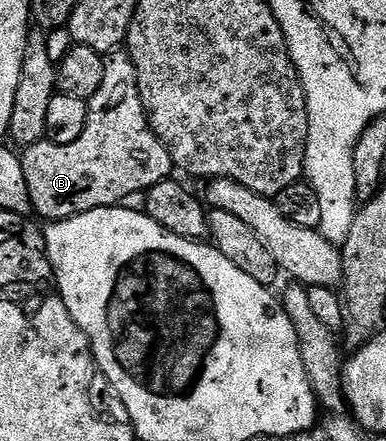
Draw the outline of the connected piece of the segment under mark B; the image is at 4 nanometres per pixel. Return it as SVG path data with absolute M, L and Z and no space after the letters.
M120 48L112 50L103 60L103 75L101 76L101 88L97 88L97 92L87 103L87 111L89 112L89 120L85 124L85 132L81 132L78 140L73 140L73 144L53 144L46 140L33 143L22 151L21 157L24 166L26 183L29 186L29 200L32 201L32 208L36 215L47 218L48 223L59 222L63 218L77 218L81 212L89 212L97 208L105 208L106 206L118 206L126 203L126 198L131 198L134 194L142 195L149 188L153 188L153 184L168 181L172 177L173 163L169 152L165 148L165 144L161 144L158 136L152 132L151 125L147 119L145 108L141 104L141 96L139 95L139 85L137 84L137 68L133 68L133 60L127 54L126 49Z

